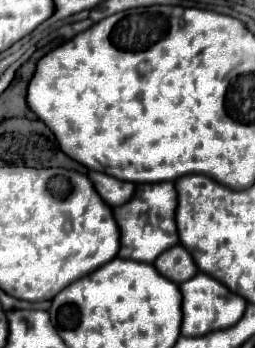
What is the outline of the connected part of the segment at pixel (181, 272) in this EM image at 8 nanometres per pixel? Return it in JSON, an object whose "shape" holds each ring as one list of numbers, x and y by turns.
{"shape":[[173,246,169,250,165,250,161,254,161,258,157,258,155,268,169,280,173,280,175,284,187,282,189,278,193,278,193,274,197,274,197,266,191,258,191,254,181,246]]}

